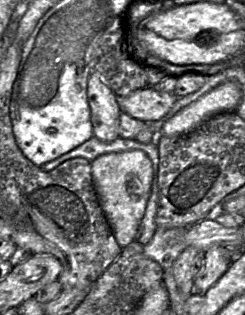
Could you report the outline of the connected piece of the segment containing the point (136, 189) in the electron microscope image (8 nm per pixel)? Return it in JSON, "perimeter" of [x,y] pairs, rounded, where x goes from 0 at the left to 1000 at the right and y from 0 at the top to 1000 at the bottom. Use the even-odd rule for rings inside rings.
{"perimeter":[[[576,476],[441,486],[376,514],[371,549],[420,673],[478,771],[506,787],[551,762],[596,667],[620,600],[620,514]]]}

